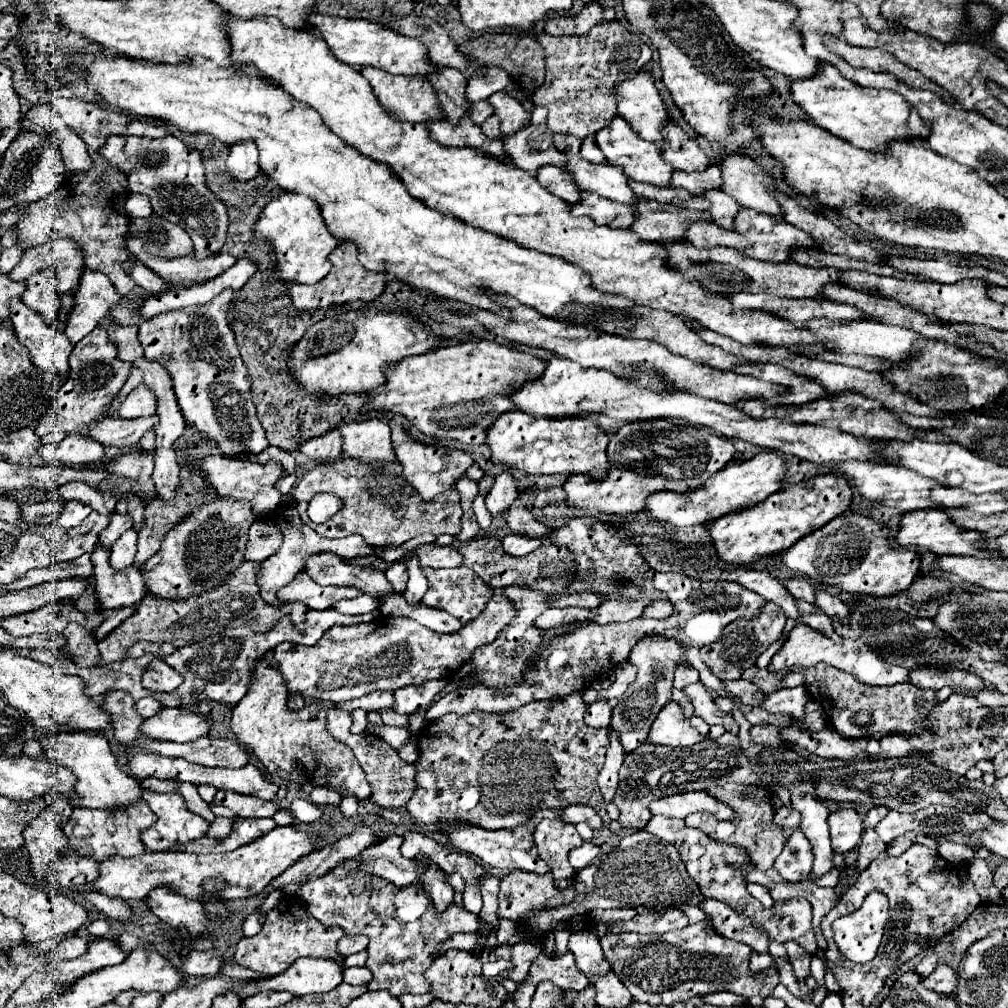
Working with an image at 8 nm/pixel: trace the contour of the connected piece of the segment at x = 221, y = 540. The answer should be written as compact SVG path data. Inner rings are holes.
M217 494L211 504L195 508L191 516L185 516L175 528L171 528L171 532L167 532L167 540L163 540L159 552L143 564L141 576L149 592L161 598L181 600L211 590L215 584L219 586L223 578L243 562L247 530L253 522L255 516L247 500L227 500Z

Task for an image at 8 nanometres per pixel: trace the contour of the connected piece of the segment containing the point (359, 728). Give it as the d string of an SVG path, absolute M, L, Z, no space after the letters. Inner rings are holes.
M355 710L351 732L363 732L365 728L367 728L367 712L365 710Z

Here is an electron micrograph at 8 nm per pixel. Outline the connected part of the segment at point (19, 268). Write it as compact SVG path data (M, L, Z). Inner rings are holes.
M49 240L47 244L23 252L19 264L11 270L13 280L27 280L33 272L43 268L57 268L57 292L69 292L83 274L83 250L75 240Z

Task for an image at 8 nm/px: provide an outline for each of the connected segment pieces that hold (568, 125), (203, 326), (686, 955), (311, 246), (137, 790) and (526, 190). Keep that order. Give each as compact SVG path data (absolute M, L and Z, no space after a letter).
M601 20L583 36L549 36L541 34L539 44L545 50L545 82L535 90L533 104L549 110L547 126L553 133L573 134L585 138L589 128L605 128L615 116L615 84L635 76L651 60L647 42L625 28L619 20Z
M223 290L207 304L161 312L139 326L139 342L145 348L145 358L163 364L171 374L173 390L187 424L199 428L203 438L213 440L227 456L241 452L259 454L269 442L257 420L247 366L241 360L235 334L227 320L233 296L233 290Z
M705 922L689 924L679 932L667 932L663 936L609 932L601 938L601 946L611 968L631 990L635 1000L647 1004L671 1006L713 992L733 992L745 998L759 994L761 998L767 998L771 996L771 988L779 984L777 970L769 968L767 972L751 972L751 968L747 968L747 956L751 956L749 946L737 940L727 940Z
M291 192L267 204L265 212L257 222L255 236L275 246L275 256L277 256L275 278L281 278L289 284L315 284L323 280L331 270L329 254L339 244L339 240L331 238L331 232L323 224L323 216L319 214L319 204L315 204L315 200L309 200L309 196L299 196Z
M57 732L45 742L45 758L53 764L69 768L77 776L77 784L73 788L77 798L71 800L75 806L115 810L129 806L143 794L141 784L127 776L117 764L105 736L95 736L93 732Z
M233 16L231 24L231 46L233 54L231 58L235 62L251 62L255 64L267 78L271 78L275 84L279 84L285 92L289 92L295 100L305 102L307 106L315 108L323 120L323 124L341 136L343 142L349 146L357 148L363 156L383 162L391 166L395 176L401 178L405 184L407 192L427 204L429 208L435 208L437 212L449 214L459 218L461 222L491 232L499 234L507 240L517 242L523 248L533 248L545 254L555 254L561 256L563 260L581 266L591 274L593 286L605 294L621 294L637 304L649 306L649 308L663 308L675 316L683 316L685 320L691 320L697 324L697 328L705 328L723 336L729 336L741 344L763 344L769 348L789 348L789 346L813 346L813 344L823 344L821 336L815 336L807 332L803 324L793 324L789 320L783 320L779 316L773 316L771 312L765 310L733 310L729 304L727 294L717 294L711 290L705 290L699 280L687 280L683 274L677 270L671 270L667 266L667 250L663 248L661 242L649 242L639 236L635 236L631 230L613 230L607 226L597 226L591 218L575 218L569 214L569 204L557 196L553 196L547 188L543 188L535 176L529 172L523 172L521 168L513 166L511 162L499 162L491 156L479 154L473 148L447 148L437 144L435 140L429 138L429 132L425 124L415 124L415 122L403 122L393 118L373 96L373 88L367 78L363 78L359 72L355 72L353 66L343 64L331 56L331 50L327 48L325 40L317 34L295 30L283 26L275 18L253 18L253 20L243 20Z

